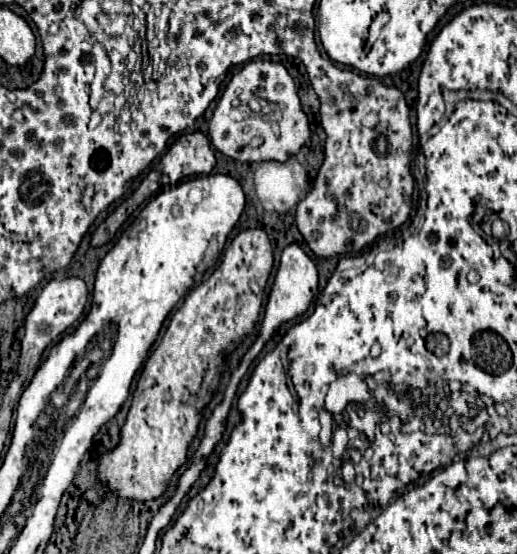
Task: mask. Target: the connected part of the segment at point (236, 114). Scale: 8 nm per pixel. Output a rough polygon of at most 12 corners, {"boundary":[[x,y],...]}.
{"boundary":[[247,62],[209,120],[239,162],[285,162],[309,134],[283,64]]}

